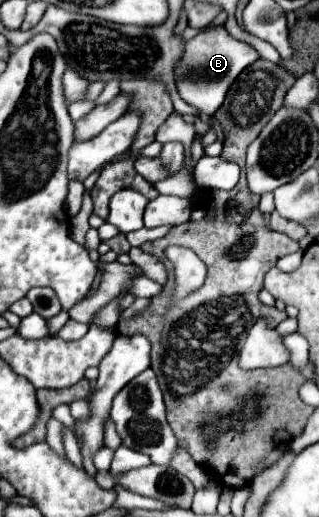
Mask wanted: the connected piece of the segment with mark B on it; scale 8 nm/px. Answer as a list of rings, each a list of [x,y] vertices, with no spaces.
[[[209,26],[207,30],[199,32],[195,38],[185,42],[185,54],[179,66],[175,68],[179,96],[187,104],[203,110],[205,114],[215,114],[215,110],[223,104],[229,86],[257,58],[259,52],[253,46],[231,38],[223,26]]]

